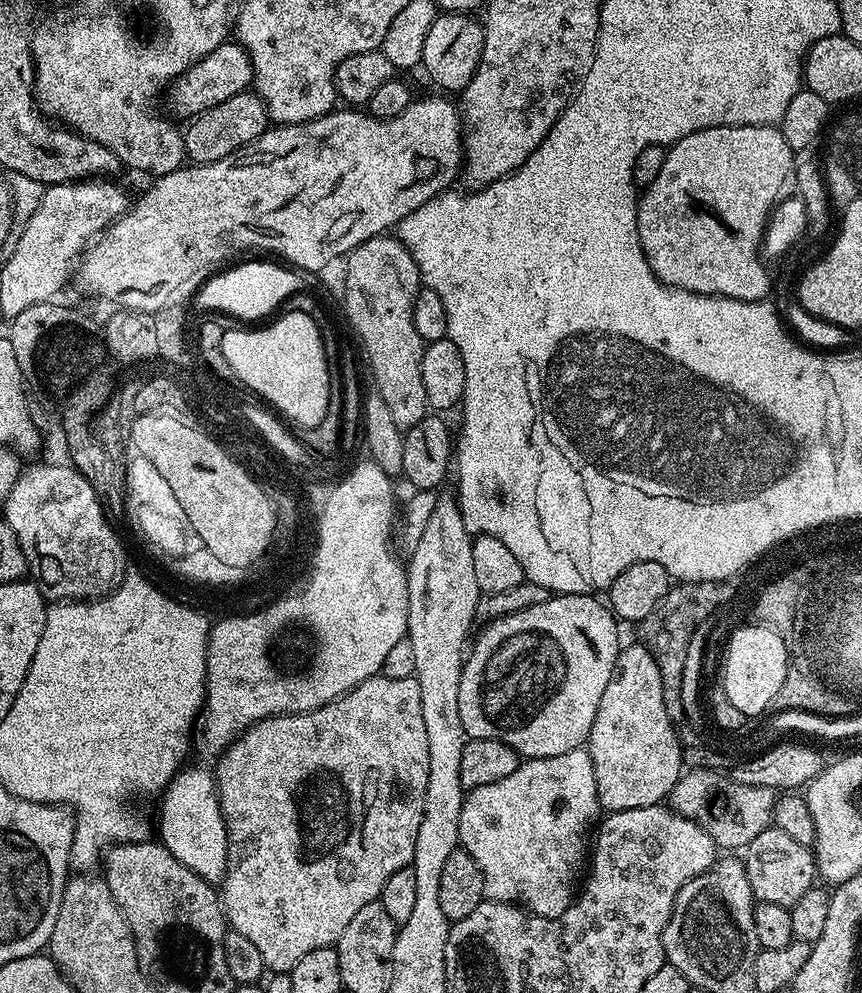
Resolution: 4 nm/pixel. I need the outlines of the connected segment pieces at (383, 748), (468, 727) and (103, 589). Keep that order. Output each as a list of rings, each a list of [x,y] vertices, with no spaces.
[[[377,674],[321,708],[259,720],[236,737],[220,753],[215,764],[216,796],[228,831],[228,871],[222,881],[222,907],[227,927],[254,942],[258,954],[262,954],[265,969],[276,974],[291,973],[296,962],[306,958],[310,950],[333,947],[342,930],[350,926],[350,918],[354,918],[362,906],[379,901],[386,878],[411,865],[418,826],[422,826],[422,806],[426,806],[426,782],[430,779],[430,742],[426,742],[426,725],[422,723],[422,694],[418,682],[415,676],[390,678]]]
[[[553,594],[546,602],[523,608],[520,612],[509,612],[498,620],[485,623],[480,637],[471,645],[467,653],[462,678],[458,682],[458,718],[462,718],[465,737],[477,740],[478,738],[494,738],[506,746],[510,746],[522,758],[537,760],[538,758],[554,758],[558,754],[566,754],[575,748],[587,745],[588,735],[594,726],[594,714],[598,714],[598,706],[602,702],[602,694],[612,680],[616,671],[616,655],[618,654],[619,639],[617,632],[611,632],[618,624],[615,616],[603,603],[596,601],[595,595],[565,596]]]
[[[63,463],[25,467],[2,505],[2,519],[10,526],[10,530],[18,534],[18,542],[22,542],[24,549],[34,553],[34,576],[36,572],[35,579],[45,601],[99,600],[100,597],[115,592],[129,571],[128,560],[124,557],[124,544],[120,541],[119,534],[112,529],[112,524],[96,497],[99,496],[96,487],[77,468],[73,468],[71,463]]]

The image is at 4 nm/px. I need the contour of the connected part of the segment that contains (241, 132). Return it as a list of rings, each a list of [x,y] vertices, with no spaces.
[[[247,90],[227,98],[226,102],[219,102],[213,108],[207,109],[199,116],[194,116],[183,129],[184,154],[193,165],[218,162],[238,149],[246,147],[250,142],[258,139],[270,127],[268,111],[264,101],[255,91]]]

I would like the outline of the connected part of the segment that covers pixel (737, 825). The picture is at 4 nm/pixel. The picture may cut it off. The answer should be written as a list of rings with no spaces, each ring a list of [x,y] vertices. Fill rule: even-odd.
[[[696,768],[693,772],[685,771],[677,784],[672,788],[670,807],[679,816],[685,816],[704,825],[721,849],[747,848],[762,830],[773,827],[777,789],[766,786],[746,786],[734,778],[728,780],[711,772],[708,768]]]

